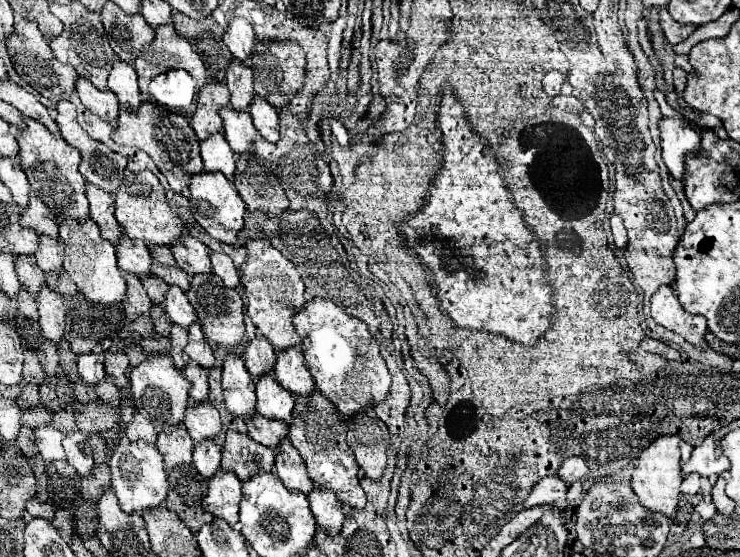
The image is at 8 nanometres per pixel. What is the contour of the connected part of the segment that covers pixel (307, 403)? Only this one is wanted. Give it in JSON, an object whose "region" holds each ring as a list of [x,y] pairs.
{"region":[[[314,390],[310,396],[294,396],[294,412],[288,424],[288,436],[294,448],[300,450],[308,466],[308,476],[316,486],[330,488],[344,504],[356,508],[366,506],[366,494],[358,482],[358,464],[348,462],[344,418],[326,396],[322,396],[318,390]]]}

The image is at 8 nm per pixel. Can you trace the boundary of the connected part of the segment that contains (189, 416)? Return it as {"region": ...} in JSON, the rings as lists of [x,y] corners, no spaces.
{"region":[[[210,402],[188,404],[186,416],[184,416],[184,426],[188,428],[188,434],[192,436],[194,442],[200,442],[204,438],[214,438],[222,430],[220,414]]]}

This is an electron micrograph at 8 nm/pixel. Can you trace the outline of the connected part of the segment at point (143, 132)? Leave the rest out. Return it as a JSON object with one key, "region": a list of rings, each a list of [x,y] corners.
{"region":[[[144,102],[140,104],[138,112],[120,110],[116,126],[118,128],[114,128],[112,132],[112,140],[116,144],[130,144],[146,152],[154,160],[158,170],[166,176],[174,192],[186,192],[190,176],[202,172],[204,166],[198,150],[198,138],[184,114],[170,112],[170,108],[158,108],[158,104],[154,102]]]}

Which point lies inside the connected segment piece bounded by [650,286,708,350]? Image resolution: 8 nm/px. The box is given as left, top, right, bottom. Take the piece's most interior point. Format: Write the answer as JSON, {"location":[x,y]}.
{"location":[666,310]}

